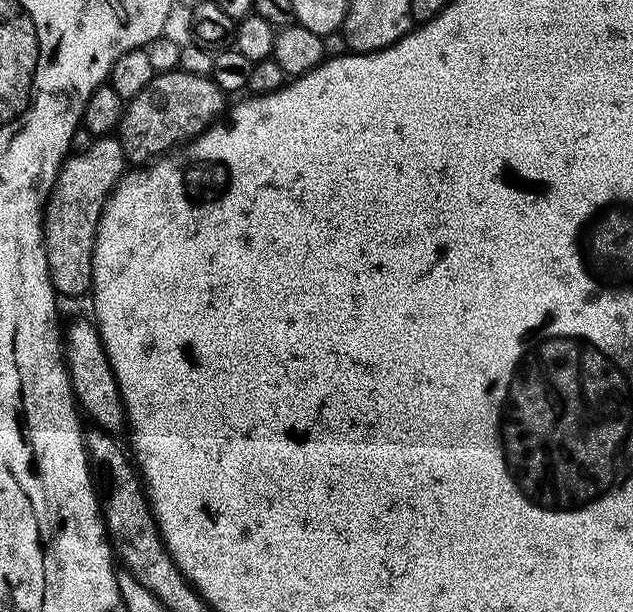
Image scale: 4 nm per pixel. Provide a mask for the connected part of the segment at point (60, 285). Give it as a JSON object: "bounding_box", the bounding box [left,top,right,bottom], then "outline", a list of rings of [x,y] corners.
{"bounding_box":[44,138,126,297],"outline":[[[100,138],[89,146],[85,152],[69,155],[60,166],[56,176],[56,185],[52,187],[52,194],[44,210],[44,249],[48,255],[48,269],[52,285],[61,297],[87,297],[92,290],[92,255],[96,245],[96,231],[108,205],[108,197],[115,191],[116,185],[126,175],[126,157],[119,139]]]}

